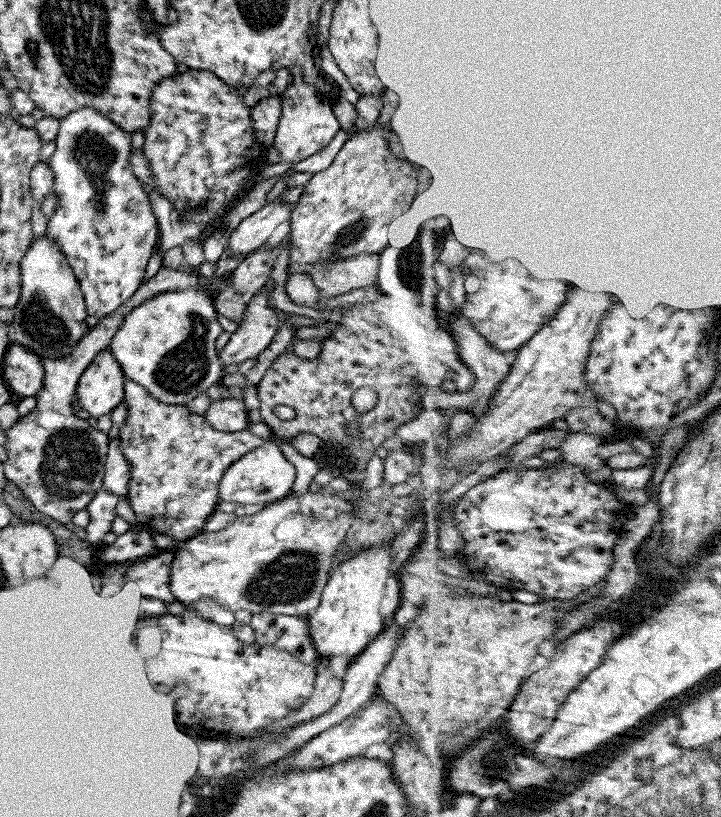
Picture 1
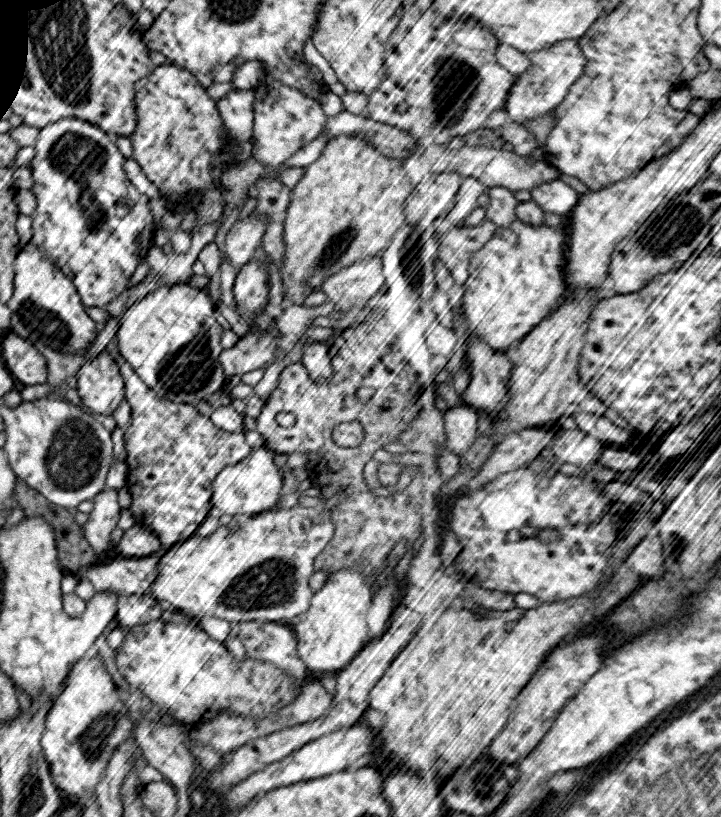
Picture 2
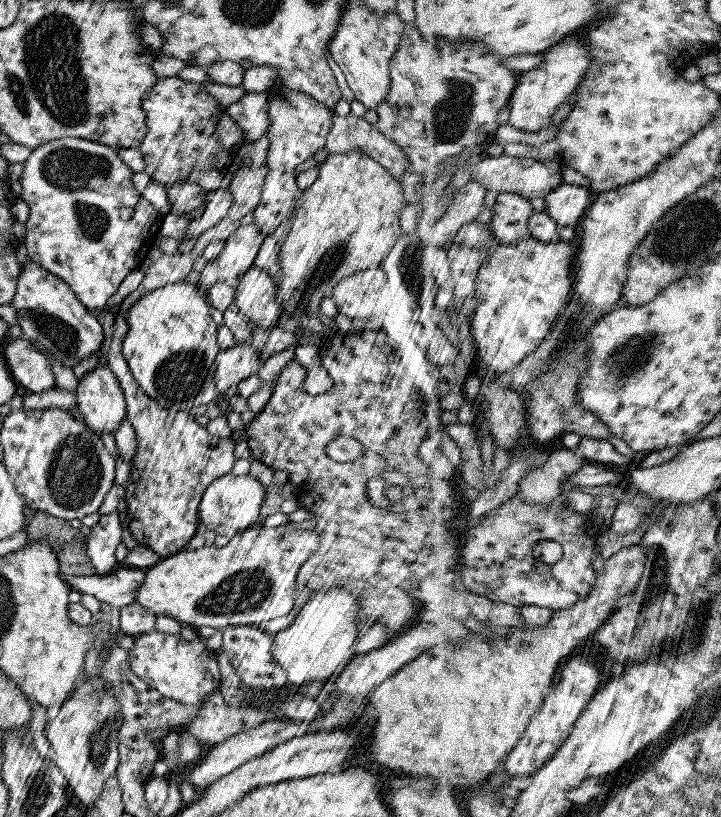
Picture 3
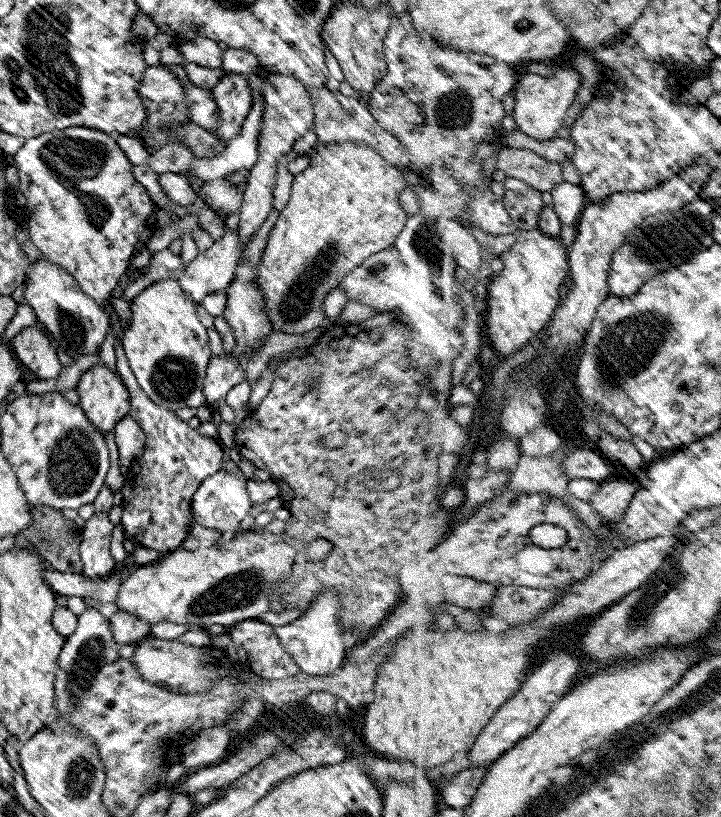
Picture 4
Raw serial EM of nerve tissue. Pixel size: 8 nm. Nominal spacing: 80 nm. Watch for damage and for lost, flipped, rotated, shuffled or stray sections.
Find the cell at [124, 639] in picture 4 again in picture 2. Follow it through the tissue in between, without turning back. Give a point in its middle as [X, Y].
[132, 610]

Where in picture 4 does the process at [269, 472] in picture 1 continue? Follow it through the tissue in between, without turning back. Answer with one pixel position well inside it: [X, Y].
[221, 502]

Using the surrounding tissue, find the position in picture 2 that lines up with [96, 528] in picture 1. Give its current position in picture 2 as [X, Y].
[101, 519]

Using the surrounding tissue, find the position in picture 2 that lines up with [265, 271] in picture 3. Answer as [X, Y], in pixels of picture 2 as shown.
[256, 272]

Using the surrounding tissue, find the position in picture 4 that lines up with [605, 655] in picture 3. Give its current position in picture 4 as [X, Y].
[597, 640]

